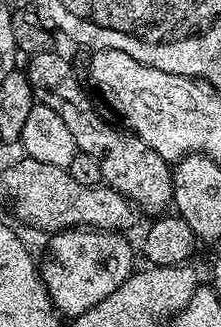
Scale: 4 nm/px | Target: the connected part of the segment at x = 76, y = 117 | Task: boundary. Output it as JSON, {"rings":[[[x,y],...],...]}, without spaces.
{"rings":[[[31,54],[27,62],[30,63],[24,66],[24,72],[34,90],[41,91],[41,105],[52,108],[52,112],[64,120],[81,153],[96,156],[103,183],[124,195],[139,211],[147,210],[150,216],[161,215],[165,211],[162,209],[174,201],[174,172],[171,163],[166,162],[160,152],[144,144],[144,140],[140,140],[137,134],[125,129],[117,130],[112,123],[105,122],[89,98],[91,95],[77,86],[78,80],[71,77],[70,70],[58,58]]]}

